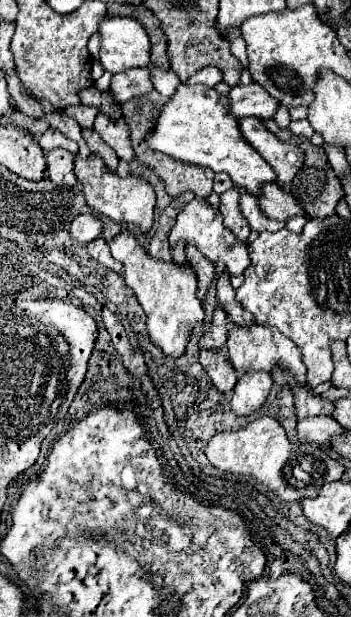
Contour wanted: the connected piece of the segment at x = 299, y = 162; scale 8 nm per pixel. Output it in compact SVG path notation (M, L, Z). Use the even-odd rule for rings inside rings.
M260 118L240 120L240 130L242 130L242 136L276 170L276 174L278 174L276 184L284 186L284 184L292 182L296 172L304 166L304 152L296 144L278 140L270 130L264 128Z

